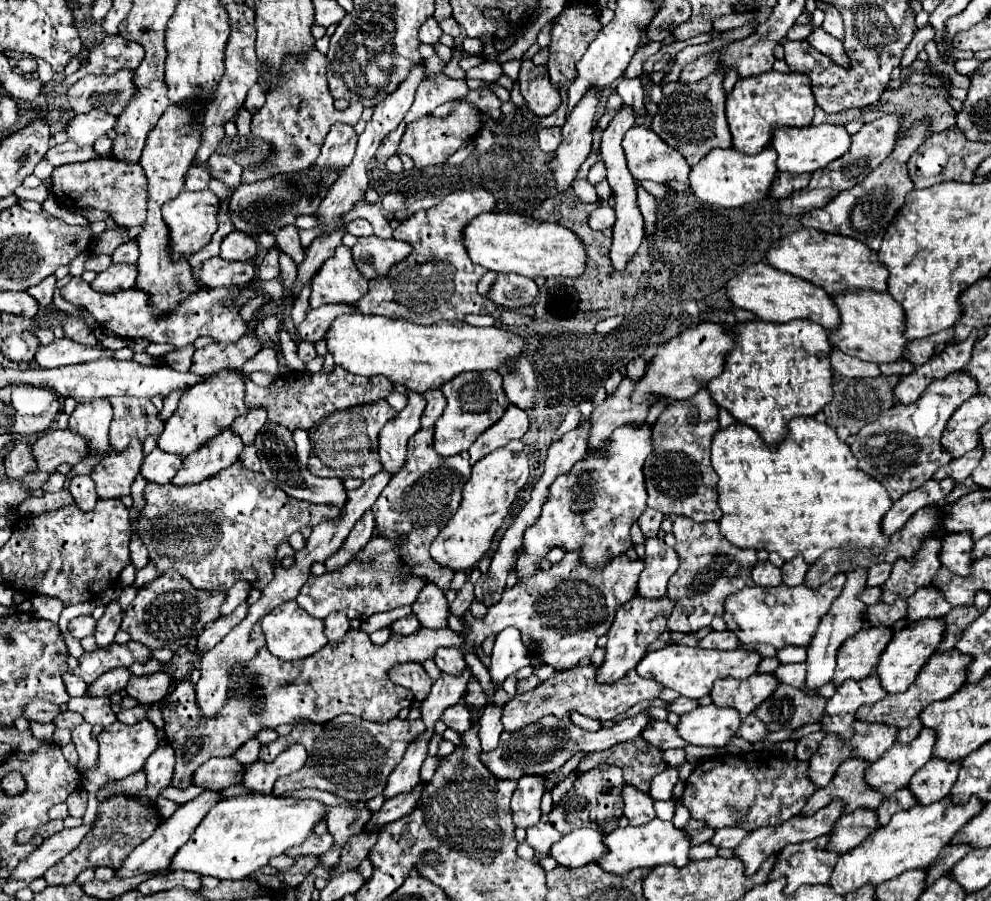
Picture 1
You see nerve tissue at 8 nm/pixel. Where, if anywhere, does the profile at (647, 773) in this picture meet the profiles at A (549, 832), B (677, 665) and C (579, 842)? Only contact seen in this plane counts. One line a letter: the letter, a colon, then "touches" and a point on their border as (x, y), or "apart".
A: apart
B: apart
C: apart

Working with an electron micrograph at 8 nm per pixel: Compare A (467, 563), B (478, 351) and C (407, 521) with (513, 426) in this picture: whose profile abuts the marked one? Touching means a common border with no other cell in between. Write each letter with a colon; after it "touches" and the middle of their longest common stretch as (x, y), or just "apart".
A: touches (496, 449)
B: apart
C: touches (469, 457)

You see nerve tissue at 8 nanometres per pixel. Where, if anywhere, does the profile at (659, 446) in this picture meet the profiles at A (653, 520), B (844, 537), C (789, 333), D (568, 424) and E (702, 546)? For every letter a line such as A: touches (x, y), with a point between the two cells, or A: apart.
A: touches (656, 509)
B: touches (716, 475)
C: touches (711, 397)
D: apart
E: touches (697, 521)

